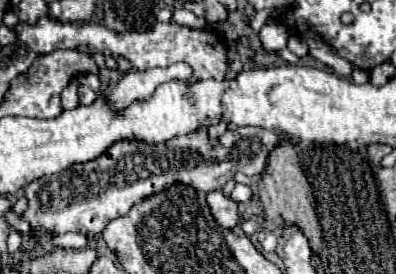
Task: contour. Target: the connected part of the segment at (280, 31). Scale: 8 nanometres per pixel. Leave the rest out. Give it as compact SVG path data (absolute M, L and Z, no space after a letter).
M269 23L259 31L259 39L267 51L285 49L287 37L289 37L289 29L285 25L277 25L277 23Z

